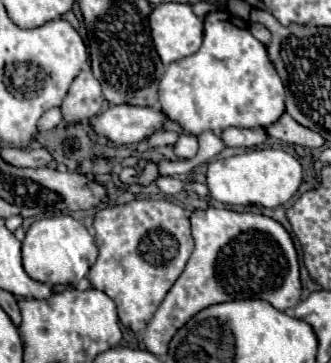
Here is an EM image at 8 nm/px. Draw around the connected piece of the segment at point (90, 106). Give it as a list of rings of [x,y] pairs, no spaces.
[[[80,71],[60,105],[62,119],[68,125],[84,123],[94,115],[98,115],[102,107],[104,107],[104,97],[100,91],[100,83],[90,71]]]

